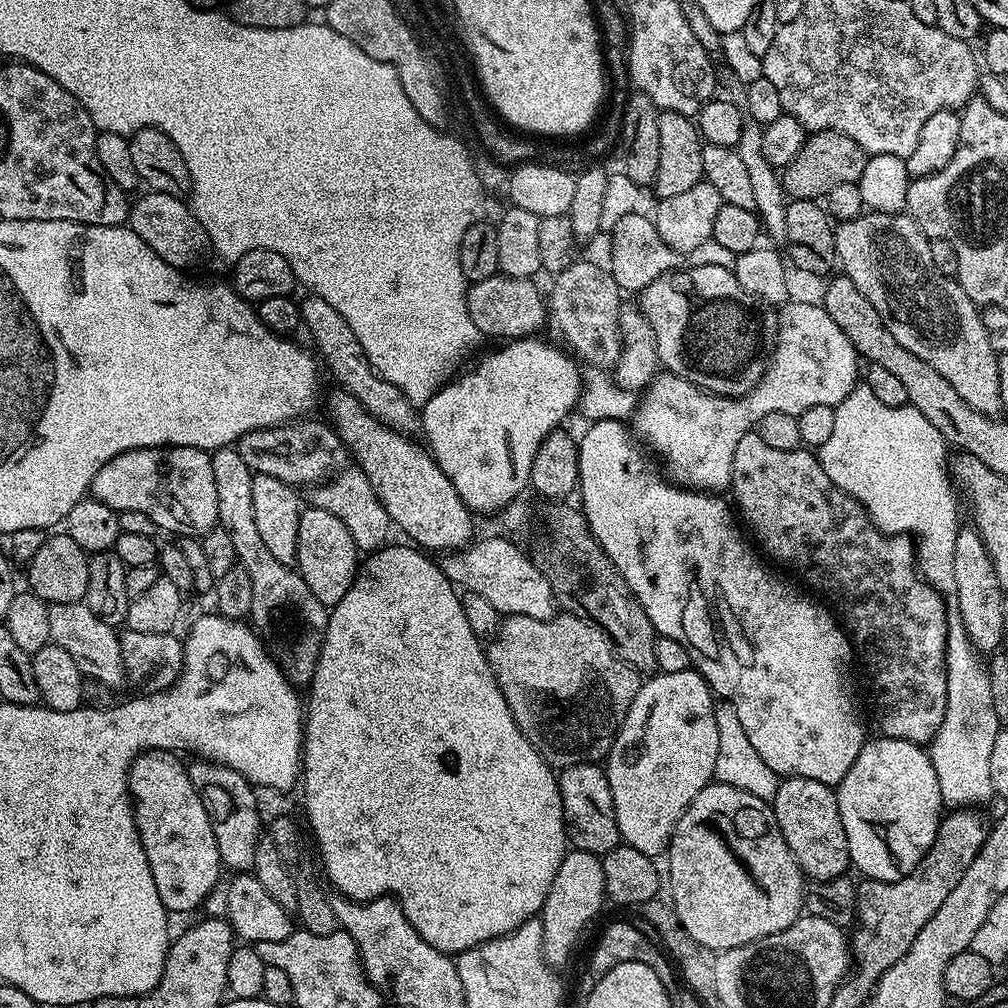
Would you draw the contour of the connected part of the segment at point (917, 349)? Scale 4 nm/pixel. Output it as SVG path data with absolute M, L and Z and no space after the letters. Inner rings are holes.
M868 210L853 220L839 221L835 229L836 258L843 275L848 276L862 294L866 294L866 302L878 310L886 330L890 330L898 343L910 350L910 354L918 354L922 362L930 362L930 366L934 366L934 370L954 386L954 391L966 406L974 406L974 410L987 416L999 417L1002 409L998 390L998 354L990 350L986 326L982 326L980 317L981 309L972 301L970 294L962 290L959 280L943 276L938 266L934 266L934 258L930 254L932 241L916 221L907 214Z

